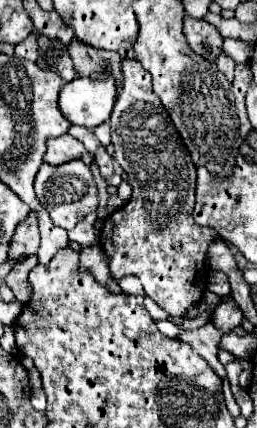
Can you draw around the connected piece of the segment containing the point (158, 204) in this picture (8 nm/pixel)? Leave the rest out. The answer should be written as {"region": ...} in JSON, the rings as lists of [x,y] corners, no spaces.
{"region":[[[124,60],[124,88],[114,104],[110,126],[112,126],[112,144],[114,144],[114,158],[120,162],[124,172],[128,174],[128,182],[132,186],[132,198],[112,212],[104,220],[104,228],[100,232],[100,246],[104,248],[112,276],[138,276],[144,292],[152,298],[160,308],[164,308],[170,316],[182,316],[192,304],[198,304],[204,296],[206,288],[206,252],[212,242],[220,236],[212,228],[198,226],[192,220],[194,208],[194,188],[196,188],[196,166],[190,160],[190,154],[178,136],[166,108],[160,104],[160,98],[152,90],[152,78],[142,68],[138,60]]]}

